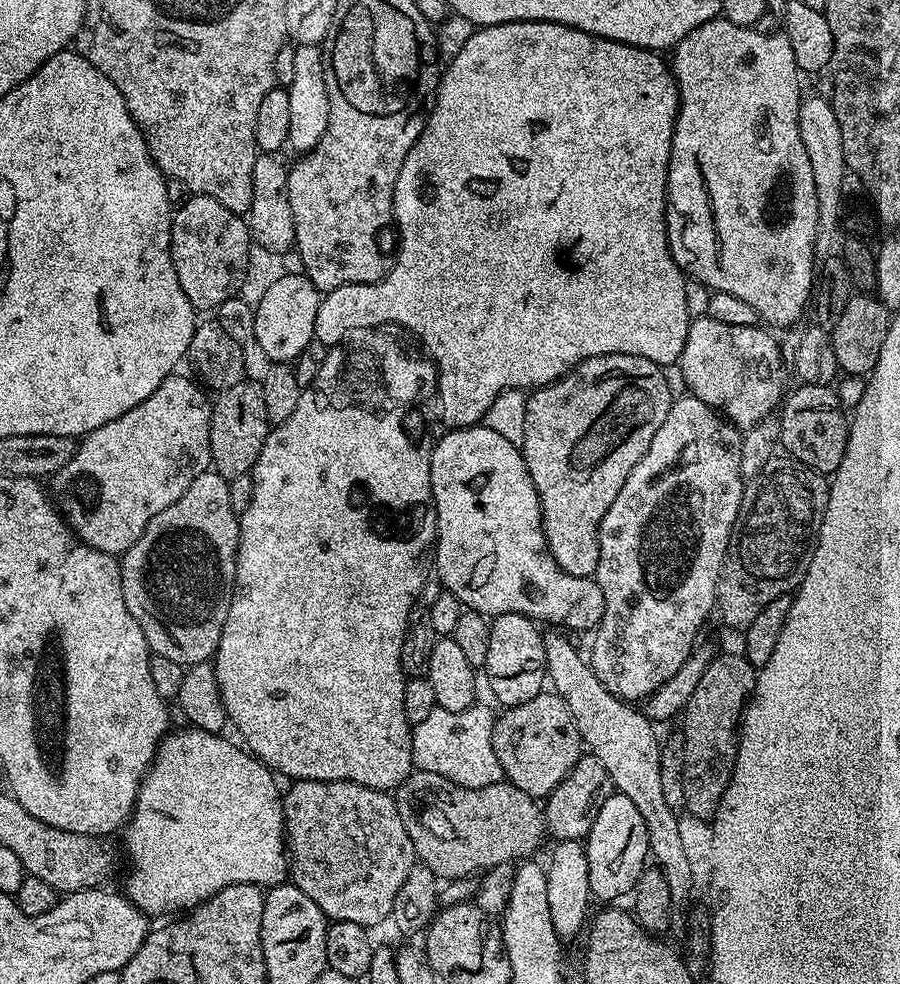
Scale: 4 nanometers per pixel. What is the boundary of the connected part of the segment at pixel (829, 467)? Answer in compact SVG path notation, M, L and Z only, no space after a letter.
M801 383L797 387L787 393L778 412L783 451L816 472L835 473L836 467L842 462L848 441L850 420L846 410L829 385Z

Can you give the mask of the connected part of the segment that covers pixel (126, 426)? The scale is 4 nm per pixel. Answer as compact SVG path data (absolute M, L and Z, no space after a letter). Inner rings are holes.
M180 375L167 376L162 386L158 386L150 398L138 402L134 410L126 410L122 418L114 418L114 422L106 422L106 426L98 426L98 430L88 433L77 443L76 453L70 462L66 462L66 466L62 466L62 470L51 477L50 495L60 509L65 524L72 529L80 543L119 557L130 550L138 538L142 538L142 530L150 526L154 517L162 514L166 506L174 506L174 502L178 502L186 490L190 490L198 474L212 468L210 396L207 396L208 392L195 379L187 380Z

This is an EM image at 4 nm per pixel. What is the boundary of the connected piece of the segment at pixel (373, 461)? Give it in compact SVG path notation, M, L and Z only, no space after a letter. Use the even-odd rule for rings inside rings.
M336 356L319 361L316 389L301 391L294 414L269 431L250 473L252 497L239 513L240 537L236 547L236 582L232 590L226 626L218 638L214 667L221 702L231 727L240 731L243 747L267 768L281 777L298 780L345 780L391 793L414 771L412 734L402 706L405 674L400 665L402 642L410 610L417 607L423 586L430 579L430 553L436 542L436 503L432 497L432 448L412 441L409 425L382 428L380 420L352 412L352 408L336 408L332 400L332 380L336 380Z

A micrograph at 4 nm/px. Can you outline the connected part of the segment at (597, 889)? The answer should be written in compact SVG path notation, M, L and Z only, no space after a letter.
M619 794L608 796L606 802L602 802L602 810L598 810L598 818L594 818L594 826L586 838L586 847L593 897L597 901L604 900L600 902L616 902L624 898L638 882L649 854L646 822L642 822L638 806L634 806L630 798Z

